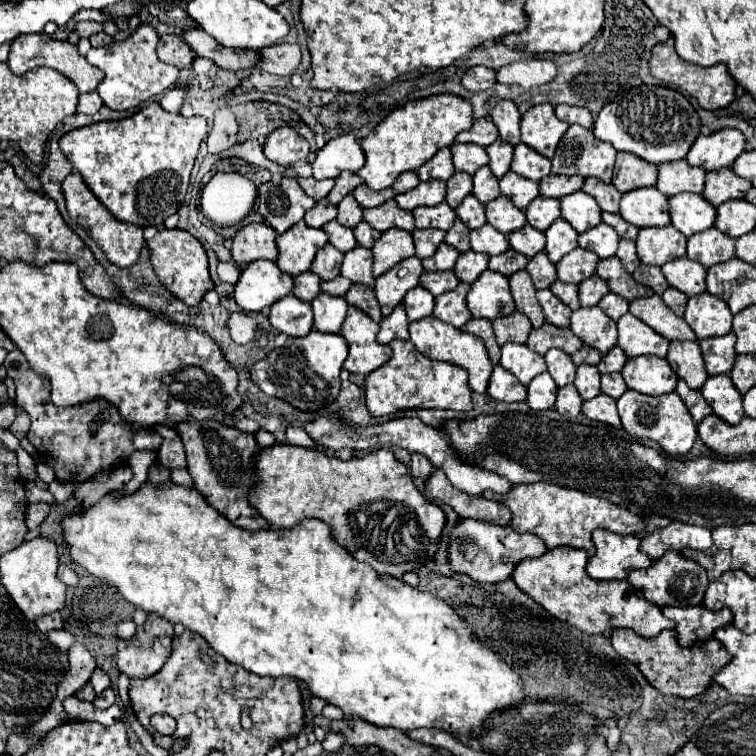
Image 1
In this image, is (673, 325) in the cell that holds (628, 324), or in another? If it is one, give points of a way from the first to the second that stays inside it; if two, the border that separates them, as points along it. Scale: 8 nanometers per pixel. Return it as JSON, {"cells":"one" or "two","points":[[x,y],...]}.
{"cells":"two","points":[[629,311],[639,320],[651,326],[663,338],[670,341]]}

